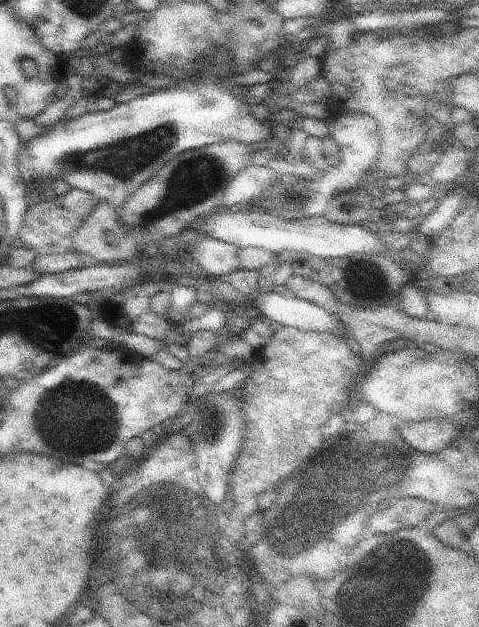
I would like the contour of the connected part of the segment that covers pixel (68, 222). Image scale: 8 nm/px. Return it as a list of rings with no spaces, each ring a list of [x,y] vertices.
[[[70,188],[61,196],[55,196],[51,201],[38,201],[27,206],[22,225],[18,232],[17,244],[26,245],[40,254],[64,253],[72,249],[72,239],[90,212],[96,207],[98,200],[91,193]]]

